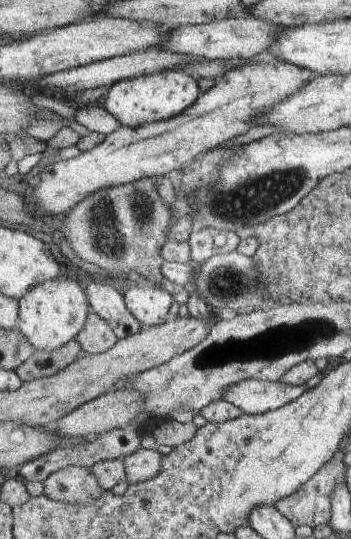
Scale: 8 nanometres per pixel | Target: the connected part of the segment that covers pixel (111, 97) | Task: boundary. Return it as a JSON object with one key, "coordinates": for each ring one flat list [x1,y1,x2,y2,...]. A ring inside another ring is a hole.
{"coordinates":[[169,70,114,83,104,99,104,107,122,126,136,128,183,113,200,98,199,95,197,77,184,70]]}

